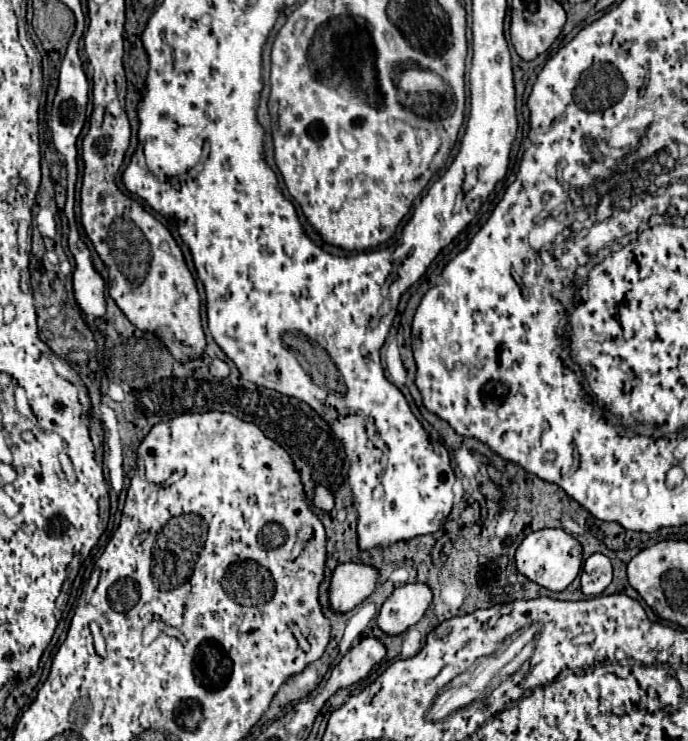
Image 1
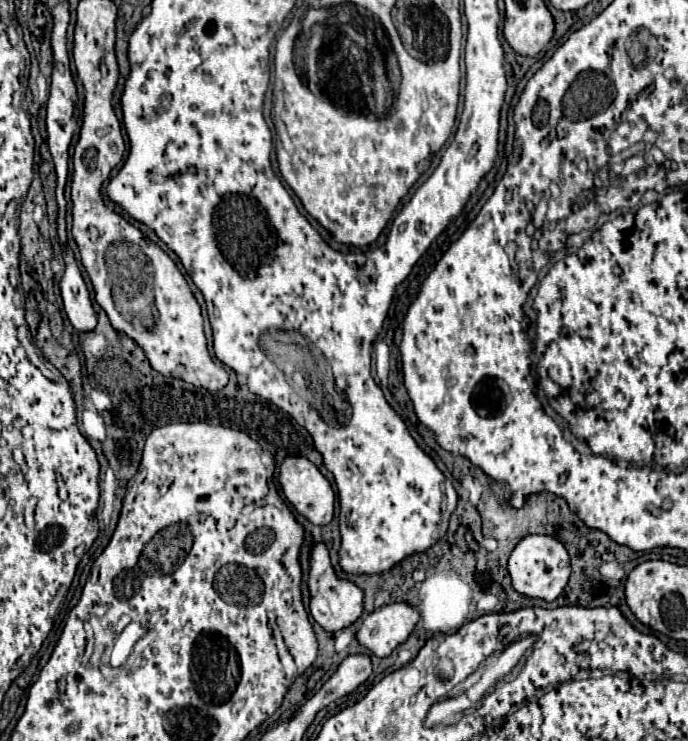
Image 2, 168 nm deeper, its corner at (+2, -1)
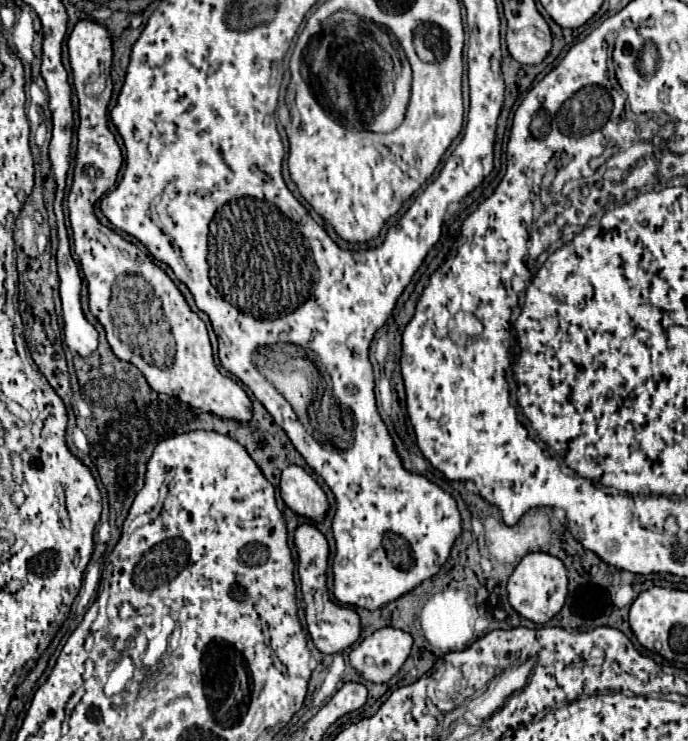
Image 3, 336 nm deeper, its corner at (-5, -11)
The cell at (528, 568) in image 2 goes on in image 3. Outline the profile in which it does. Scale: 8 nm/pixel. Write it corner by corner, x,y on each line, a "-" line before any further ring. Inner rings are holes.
536,551
536,553
528,553
522,557
522,561
518,563
518,567
514,569
514,573
508,579
508,599
510,605
526,619
534,621
534,623
546,623
548,619
552,619
564,605
568,595
568,575
566,575
566,567
564,563
544,551

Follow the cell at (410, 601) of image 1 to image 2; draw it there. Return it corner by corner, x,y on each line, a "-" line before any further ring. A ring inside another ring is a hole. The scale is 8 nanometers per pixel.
391,603
363,619
357,641
375,657
389,657
395,647
407,641
417,621
417,611
411,605

